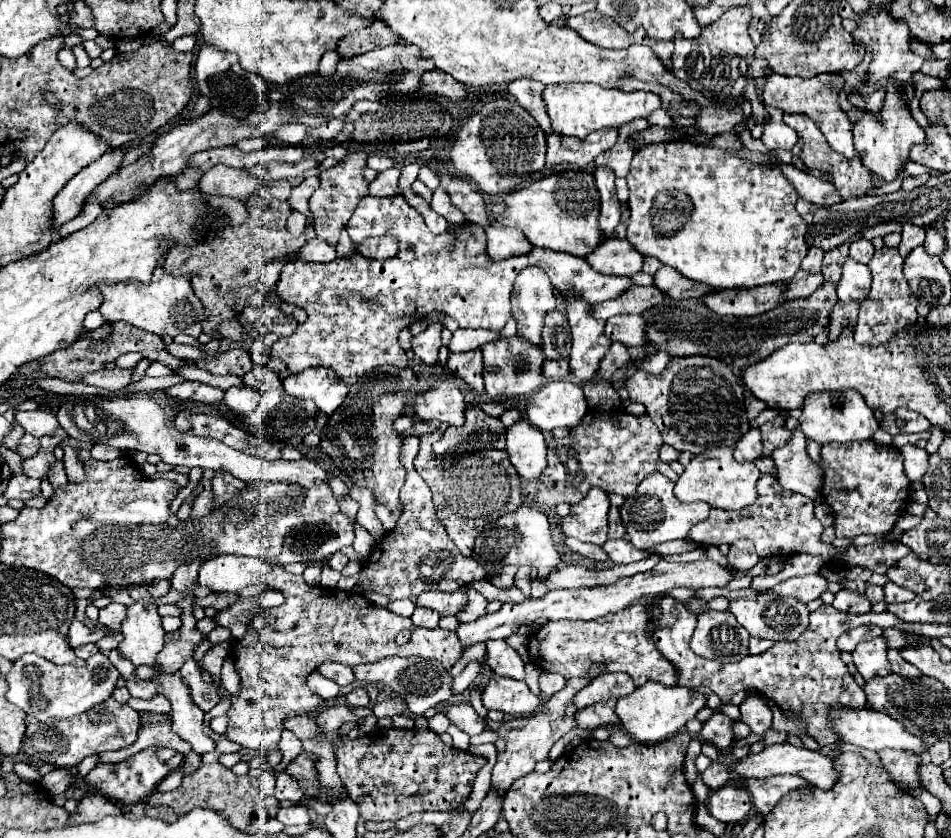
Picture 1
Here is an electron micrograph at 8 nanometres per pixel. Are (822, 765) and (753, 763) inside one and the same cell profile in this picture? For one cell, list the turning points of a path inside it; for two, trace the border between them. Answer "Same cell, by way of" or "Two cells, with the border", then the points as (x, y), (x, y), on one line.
Same cell, by way of (788, 764)

